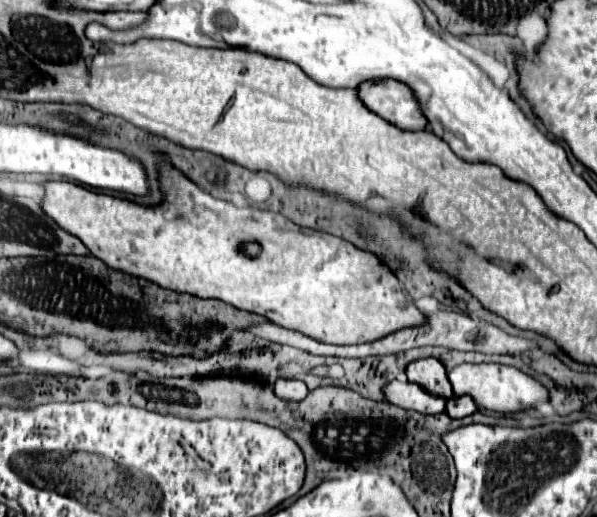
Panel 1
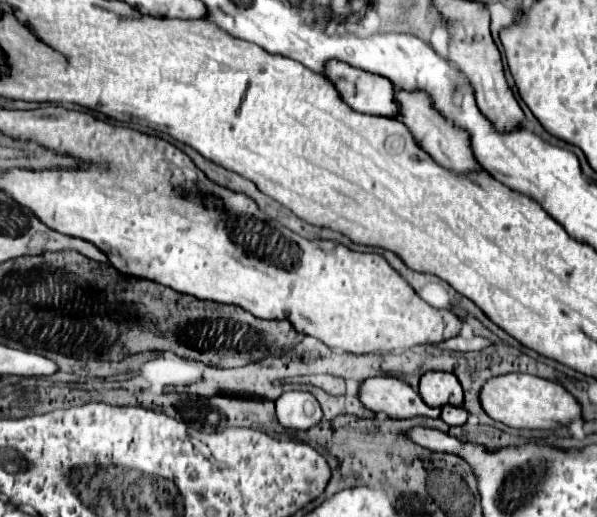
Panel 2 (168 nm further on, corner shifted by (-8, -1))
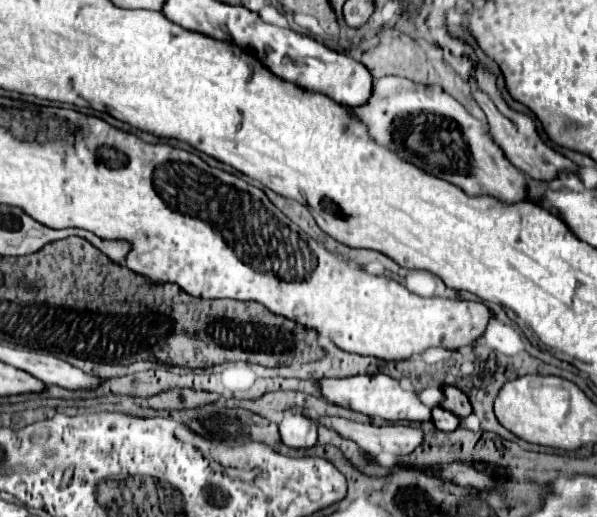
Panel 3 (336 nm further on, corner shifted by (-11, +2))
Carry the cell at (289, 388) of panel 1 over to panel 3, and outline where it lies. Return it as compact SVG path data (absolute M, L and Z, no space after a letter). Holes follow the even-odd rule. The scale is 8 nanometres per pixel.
M288 408L284 420L280 422L280 436L282 442L290 448L310 448L316 444L318 428L316 422L304 418L304 414L294 408Z

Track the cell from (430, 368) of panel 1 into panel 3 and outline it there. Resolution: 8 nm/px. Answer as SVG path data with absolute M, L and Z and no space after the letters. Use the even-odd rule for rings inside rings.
M444 386L444 396L446 396L446 400L442 402L444 410L450 410L458 418L466 418L468 414L472 414L472 406L462 390L458 390L454 386Z

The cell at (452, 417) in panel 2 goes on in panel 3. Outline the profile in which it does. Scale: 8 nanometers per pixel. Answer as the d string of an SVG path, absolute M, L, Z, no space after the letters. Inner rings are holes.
M432 408L432 422L434 422L434 426L436 426L438 430L442 430L442 432L452 432L452 430L458 428L460 418L454 416L452 412L444 410L444 408Z

